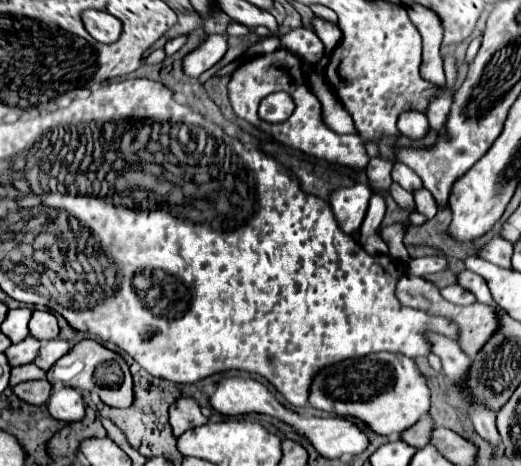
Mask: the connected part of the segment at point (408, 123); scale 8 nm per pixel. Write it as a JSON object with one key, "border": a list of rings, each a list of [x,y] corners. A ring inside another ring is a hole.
{"border":[[[405,111],[399,115],[397,119],[397,129],[407,135],[409,139],[421,139],[427,129],[429,129],[429,123],[427,123],[427,117],[423,113],[417,113],[417,111]]]}

